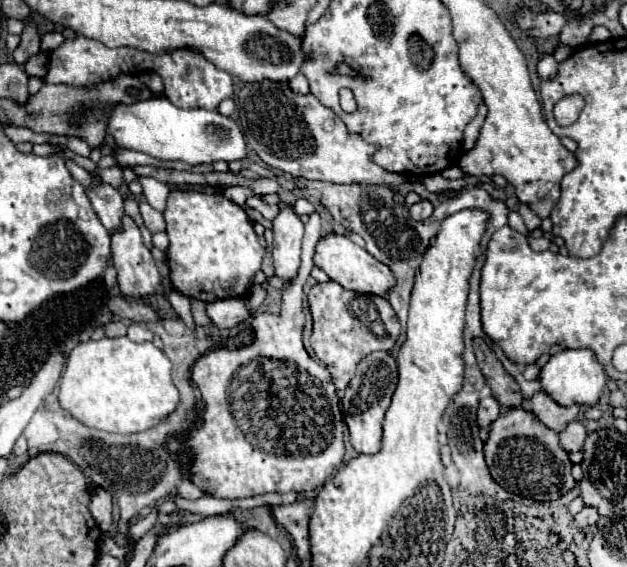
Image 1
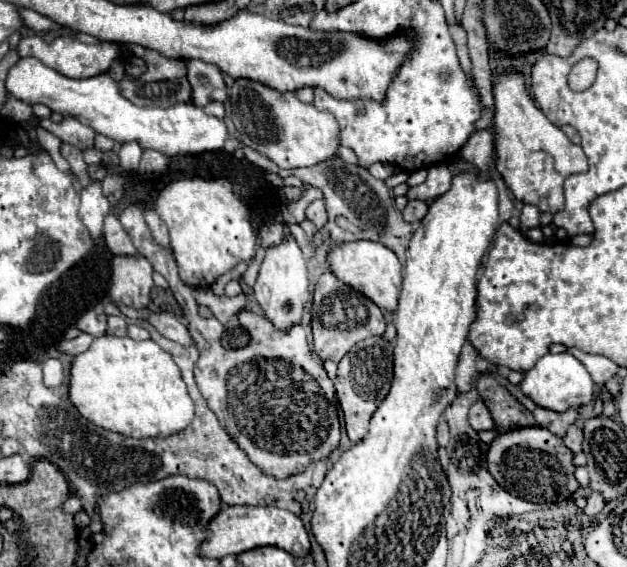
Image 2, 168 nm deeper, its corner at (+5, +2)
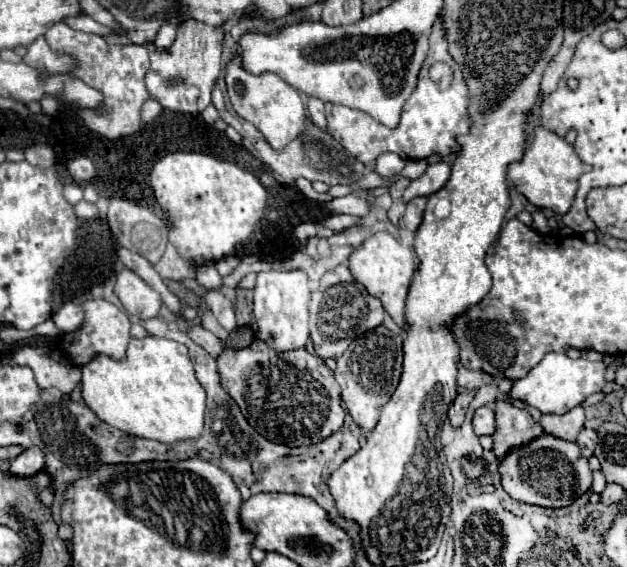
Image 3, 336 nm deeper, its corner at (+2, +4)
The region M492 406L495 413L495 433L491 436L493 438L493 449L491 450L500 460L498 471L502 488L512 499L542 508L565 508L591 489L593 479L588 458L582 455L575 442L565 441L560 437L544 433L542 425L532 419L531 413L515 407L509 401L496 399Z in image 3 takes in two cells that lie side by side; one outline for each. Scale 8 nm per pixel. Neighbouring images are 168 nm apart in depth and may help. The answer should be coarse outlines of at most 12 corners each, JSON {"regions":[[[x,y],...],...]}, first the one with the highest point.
{"regions":[[[496,399],[493,449],[499,460],[544,433],[531,413]],[[543,433],[500,459],[512,499],[565,508],[591,489],[575,442]]]}

